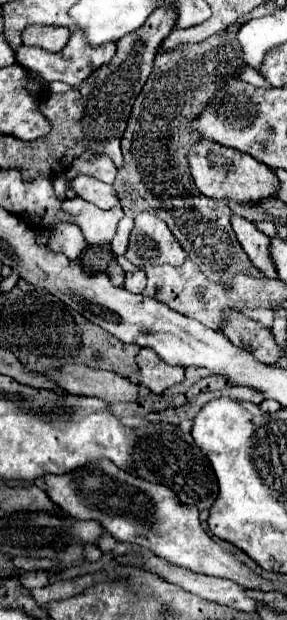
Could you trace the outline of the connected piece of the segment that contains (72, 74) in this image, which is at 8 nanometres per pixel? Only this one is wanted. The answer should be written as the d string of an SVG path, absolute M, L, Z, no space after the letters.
M76 30L68 44L64 46L64 50L56 52L56 54L48 54L46 50L40 50L40 48L32 48L32 46L20 46L16 50L16 58L18 62L32 70L32 72L38 73L46 82L54 82L54 80L60 80L60 82L66 82L70 86L78 86L88 74L92 74L96 68L100 68L102 64L110 62L112 56L116 52L116 42L108 42L108 44L102 44L102 46L88 46L84 34L80 34L80 30Z

